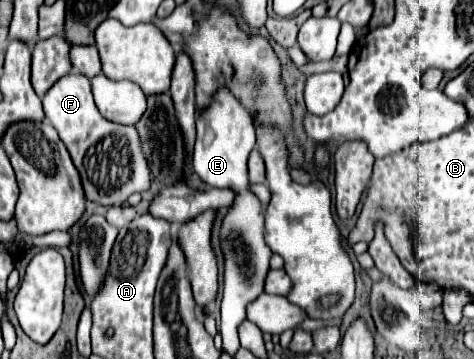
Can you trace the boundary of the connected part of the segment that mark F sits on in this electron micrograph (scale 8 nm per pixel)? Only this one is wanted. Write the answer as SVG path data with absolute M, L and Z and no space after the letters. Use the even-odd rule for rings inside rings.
M72 46L72 66L78 74L68 74L58 80L42 98L46 118L56 128L60 140L72 156L80 172L84 196L100 206L122 206L134 192L146 192L152 186L152 170L142 150L142 140L136 126L124 126L106 120L92 98L90 80L102 74L102 62L96 46ZM84 74L84 76L80 76ZM94 146L94 150L90 150Z

